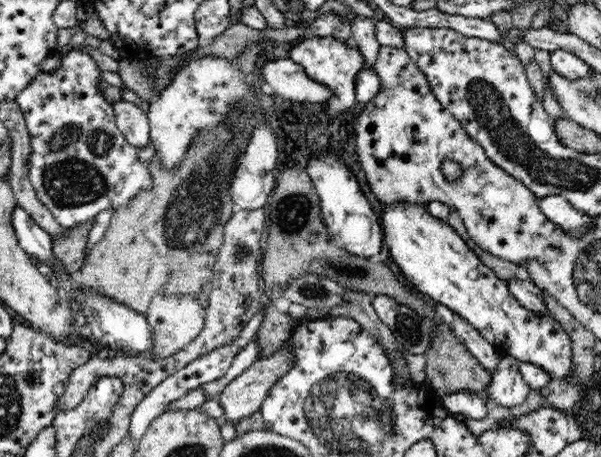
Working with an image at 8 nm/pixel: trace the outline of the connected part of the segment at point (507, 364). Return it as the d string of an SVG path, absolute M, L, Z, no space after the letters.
M501 356L498 369L492 373L492 381L485 393L488 393L489 406L510 409L526 401L531 387L524 381L519 370L518 360L512 356Z

